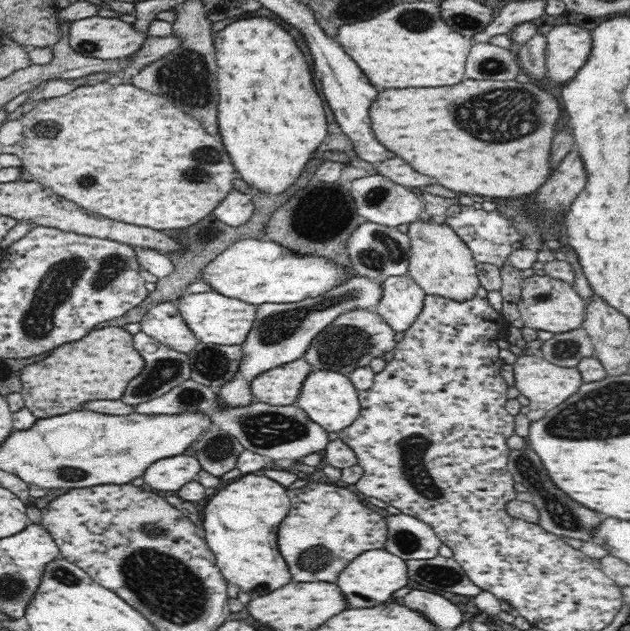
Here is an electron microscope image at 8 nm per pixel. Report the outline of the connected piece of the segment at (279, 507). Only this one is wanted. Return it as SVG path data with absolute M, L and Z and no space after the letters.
M261 473L245 474L227 483L203 511L205 542L214 553L217 567L225 581L235 583L240 591L249 593L251 600L292 582L289 566L277 551L277 525L287 513L287 489Z

